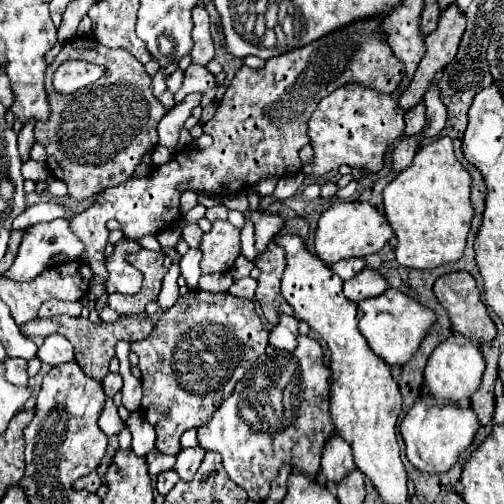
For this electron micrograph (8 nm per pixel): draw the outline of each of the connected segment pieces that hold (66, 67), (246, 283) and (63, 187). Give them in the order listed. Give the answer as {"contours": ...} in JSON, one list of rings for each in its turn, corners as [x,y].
{"contours":[[[[69,60],[55,70],[53,88],[61,94],[73,94],[103,76],[103,68],[95,64],[79,64],[79,60]]],[[[241,278],[241,280],[235,280],[229,288],[229,294],[231,296],[237,296],[237,298],[245,298],[245,300],[251,300],[253,294],[255,294],[255,288],[257,288],[257,282],[253,278]]],[[[51,176],[51,178],[47,178],[47,182],[49,182],[49,192],[53,196],[67,196],[67,184],[63,180]]]]}

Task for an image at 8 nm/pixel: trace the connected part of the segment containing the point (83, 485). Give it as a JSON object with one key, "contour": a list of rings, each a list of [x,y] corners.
{"contour":[[[91,472],[91,474],[75,480],[75,484],[73,484],[75,490],[87,490],[87,492],[97,492],[99,486],[101,486],[101,480],[99,480],[97,472]]]}

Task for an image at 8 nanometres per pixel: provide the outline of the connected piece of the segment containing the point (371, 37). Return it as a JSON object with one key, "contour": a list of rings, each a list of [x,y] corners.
{"contour":[[[361,20],[349,24],[303,48],[269,58],[261,70],[241,66],[219,102],[215,116],[207,122],[207,134],[213,138],[211,148],[179,152],[171,162],[153,168],[145,178],[131,178],[125,184],[101,192],[93,206],[71,220],[71,230],[85,244],[81,260],[93,268],[89,300],[105,292],[105,246],[107,222],[117,220],[124,237],[134,241],[145,234],[159,234],[179,218],[179,182],[189,182],[191,190],[205,190],[225,197],[243,188],[255,186],[269,176],[289,176],[301,172],[299,150],[309,144],[307,120],[321,98],[329,96],[343,84],[365,84],[365,88],[393,94],[405,74],[403,64],[379,34],[381,20]]]}

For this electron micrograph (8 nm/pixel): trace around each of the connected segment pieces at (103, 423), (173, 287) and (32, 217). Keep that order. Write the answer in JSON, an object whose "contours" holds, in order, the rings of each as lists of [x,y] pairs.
{"contours":[[[[107,398],[107,404],[105,404],[105,408],[101,412],[101,418],[99,418],[99,428],[107,436],[117,436],[121,432],[121,428],[125,428],[125,422],[119,418],[113,398]]],[[[175,262],[169,268],[169,272],[163,278],[163,290],[159,294],[159,308],[161,310],[169,310],[177,298],[179,298],[179,286],[177,286],[177,278],[180,276],[179,265]]],[[[39,202],[39,204],[29,206],[23,214],[19,214],[13,220],[13,230],[17,230],[17,228],[29,228],[29,226],[35,226],[39,222],[51,222],[55,218],[71,220],[73,216],[75,214],[67,206],[61,206],[61,204],[55,204],[55,202]]]]}

